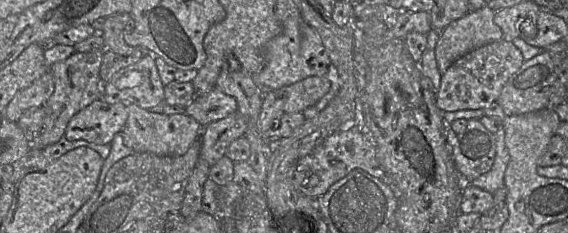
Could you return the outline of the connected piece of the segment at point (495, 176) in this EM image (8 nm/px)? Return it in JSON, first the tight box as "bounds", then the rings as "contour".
{"bounds":[471,128,509,194],"contour":[[[503,128],[497,131],[494,136],[496,145],[494,163],[487,173],[471,182],[472,185],[477,186],[491,194],[499,188],[504,187],[505,171],[509,163],[509,153],[505,145],[505,132]]]}

